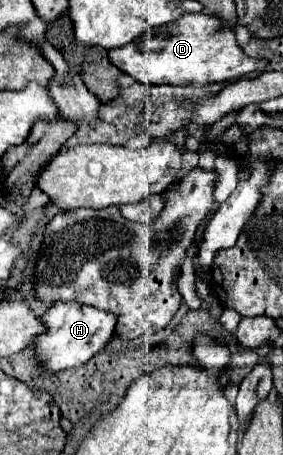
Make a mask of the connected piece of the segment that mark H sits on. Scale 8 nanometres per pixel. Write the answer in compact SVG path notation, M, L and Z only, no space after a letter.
M55 302L43 316L47 330L41 334L41 338L35 338L37 356L45 366L49 366L51 372L59 372L65 368L75 368L85 364L89 358L93 358L115 334L117 316L109 314L107 310L97 310L95 306L85 306L77 302Z

